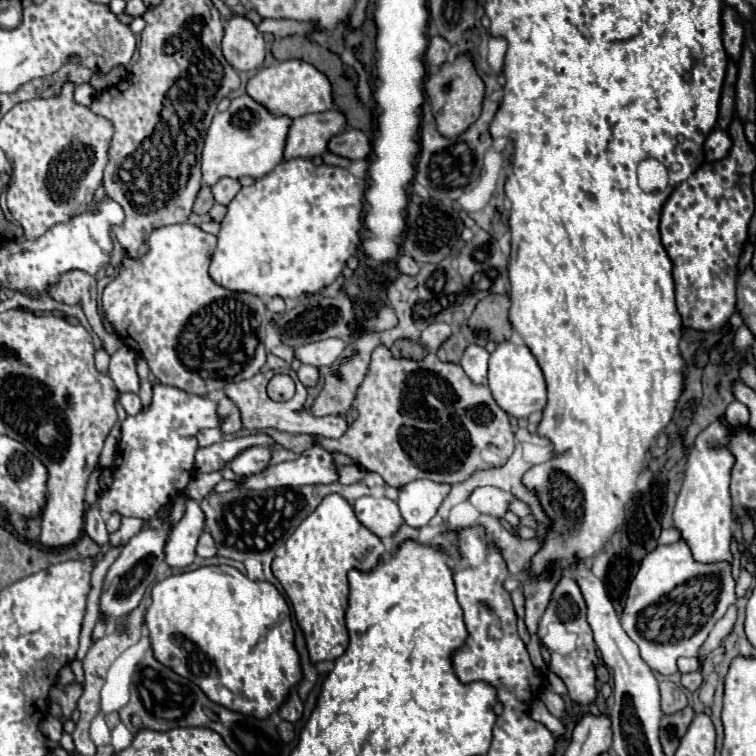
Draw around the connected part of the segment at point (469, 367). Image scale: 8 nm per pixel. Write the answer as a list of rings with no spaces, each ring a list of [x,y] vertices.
[[[470,344],[460,360],[460,366],[464,368],[466,376],[474,382],[474,384],[486,384],[488,382],[488,350],[484,346],[478,344]]]

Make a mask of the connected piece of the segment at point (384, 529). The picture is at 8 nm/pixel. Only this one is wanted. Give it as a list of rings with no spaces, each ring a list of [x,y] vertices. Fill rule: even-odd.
[[[386,496],[358,498],[354,504],[354,512],[356,512],[358,520],[380,538],[394,536],[398,532],[398,528],[404,524],[398,504]]]

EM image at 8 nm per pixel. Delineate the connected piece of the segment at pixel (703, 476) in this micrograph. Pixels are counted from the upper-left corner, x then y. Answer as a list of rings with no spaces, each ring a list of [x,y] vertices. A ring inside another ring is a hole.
[[[724,420],[712,422],[704,428],[694,440],[694,450],[688,454],[686,474],[682,482],[680,496],[676,500],[672,512],[672,526],[680,532],[680,538],[688,544],[692,558],[700,564],[716,564],[716,562],[734,562],[730,540],[732,540],[732,510],[730,510],[730,468],[734,464],[734,456],[726,450],[730,426]]]

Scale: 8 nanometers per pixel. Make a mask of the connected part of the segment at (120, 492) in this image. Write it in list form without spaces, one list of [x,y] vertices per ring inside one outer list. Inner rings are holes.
[[[158,384],[152,406],[146,412],[128,416],[122,422],[122,440],[112,464],[112,486],[100,496],[98,508],[104,514],[124,514],[152,518],[164,504],[184,494],[194,474],[194,454],[198,450],[196,434],[200,428],[218,426],[216,402],[188,394],[180,388]]]

